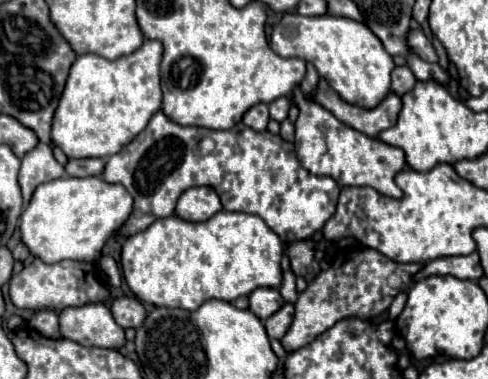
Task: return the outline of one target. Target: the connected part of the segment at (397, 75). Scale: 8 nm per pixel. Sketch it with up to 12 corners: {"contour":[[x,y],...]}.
{"contour":[[409,66],[395,68],[391,92],[403,96],[415,84]]}

